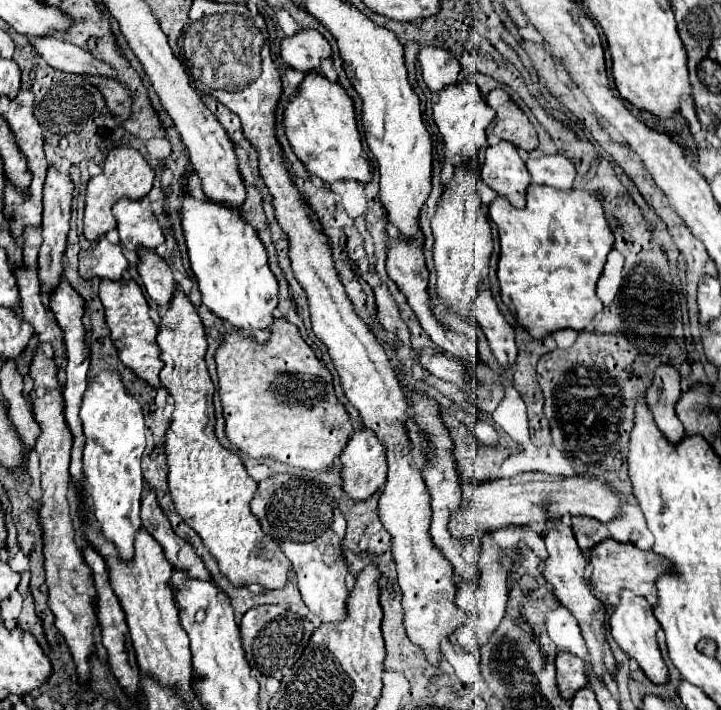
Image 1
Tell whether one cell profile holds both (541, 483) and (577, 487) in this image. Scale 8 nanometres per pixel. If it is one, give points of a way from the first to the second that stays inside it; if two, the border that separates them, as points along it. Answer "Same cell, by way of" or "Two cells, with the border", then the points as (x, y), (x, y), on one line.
Same cell, by way of (559, 485)

